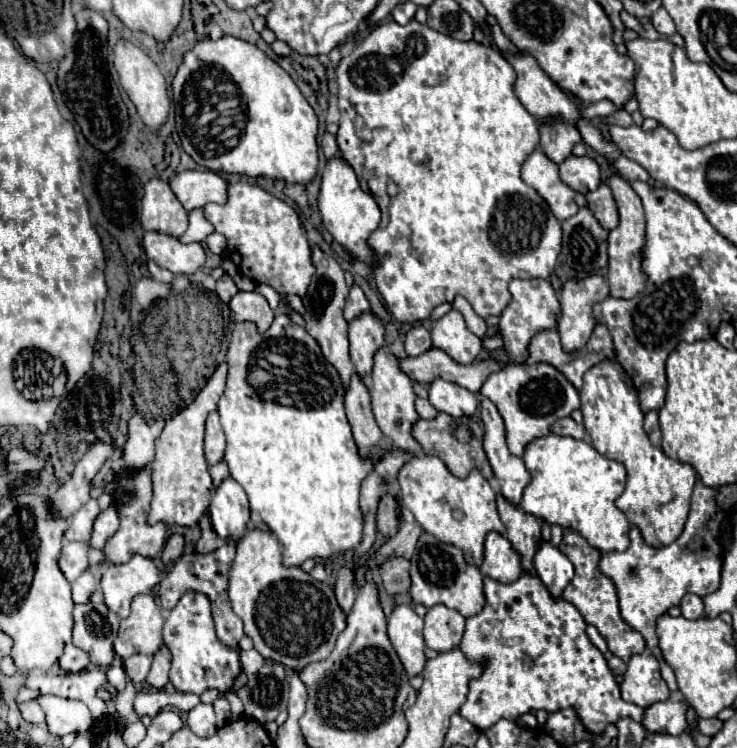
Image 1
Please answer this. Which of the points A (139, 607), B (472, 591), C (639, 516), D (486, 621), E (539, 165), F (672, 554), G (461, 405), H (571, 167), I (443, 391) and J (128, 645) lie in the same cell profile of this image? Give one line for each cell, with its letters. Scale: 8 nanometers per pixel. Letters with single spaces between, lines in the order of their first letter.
A J
B
C
D
E
F
G I
H

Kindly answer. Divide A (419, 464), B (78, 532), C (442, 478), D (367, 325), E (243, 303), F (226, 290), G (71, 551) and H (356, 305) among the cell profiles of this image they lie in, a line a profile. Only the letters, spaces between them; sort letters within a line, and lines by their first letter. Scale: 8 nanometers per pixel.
A C
B
D
E
F
G
H

